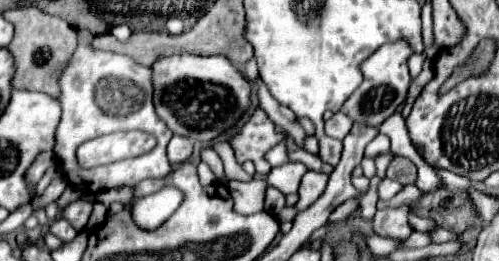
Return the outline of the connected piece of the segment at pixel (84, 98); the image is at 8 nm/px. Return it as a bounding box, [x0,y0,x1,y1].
[53,29,173,193]

